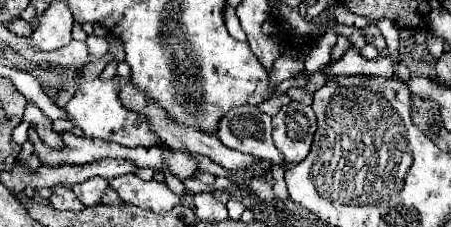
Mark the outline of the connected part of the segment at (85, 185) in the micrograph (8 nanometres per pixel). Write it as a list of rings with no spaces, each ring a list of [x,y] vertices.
[[[89,178],[81,184],[75,184],[73,186],[73,192],[75,196],[79,198],[79,202],[83,206],[95,206],[99,202],[99,198],[103,196],[103,190],[107,188],[107,180],[103,178]]]

